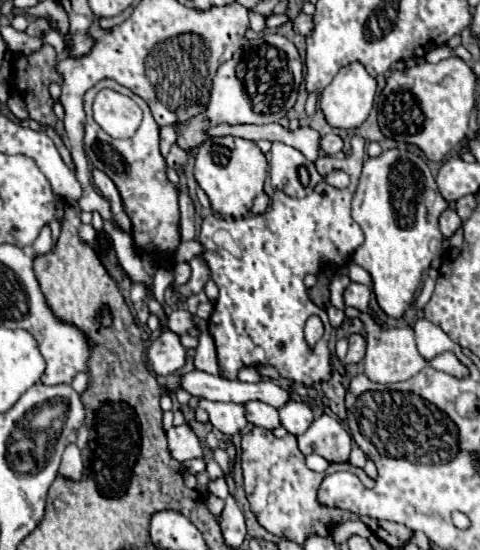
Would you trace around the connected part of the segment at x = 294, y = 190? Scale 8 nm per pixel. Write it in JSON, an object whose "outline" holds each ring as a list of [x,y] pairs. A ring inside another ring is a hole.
{"outline":[[[275,142],[271,148],[269,162],[271,184],[275,190],[281,190],[289,196],[303,198],[321,182],[321,176],[315,170],[315,164],[309,162],[297,148]],[[307,172],[307,176],[303,176]]]}

